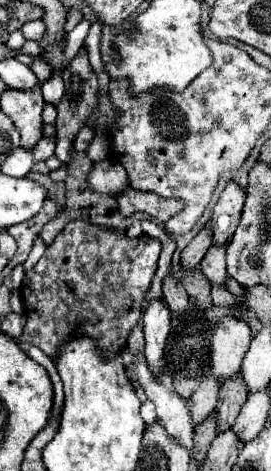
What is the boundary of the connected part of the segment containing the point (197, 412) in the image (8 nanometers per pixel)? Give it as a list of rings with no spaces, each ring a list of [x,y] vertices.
[[[207,376],[199,390],[193,392],[193,396],[189,398],[189,406],[191,406],[191,416],[193,416],[193,424],[199,424],[207,418],[207,414],[211,414],[215,410],[217,398],[219,398],[219,380],[215,380],[215,376]]]

